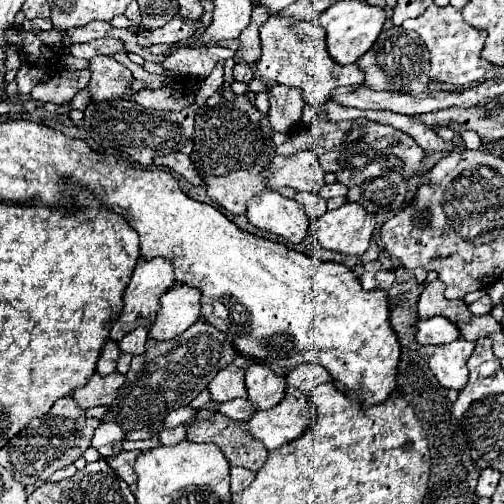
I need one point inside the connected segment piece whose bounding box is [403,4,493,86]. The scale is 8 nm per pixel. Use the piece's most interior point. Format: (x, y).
(455, 47)

